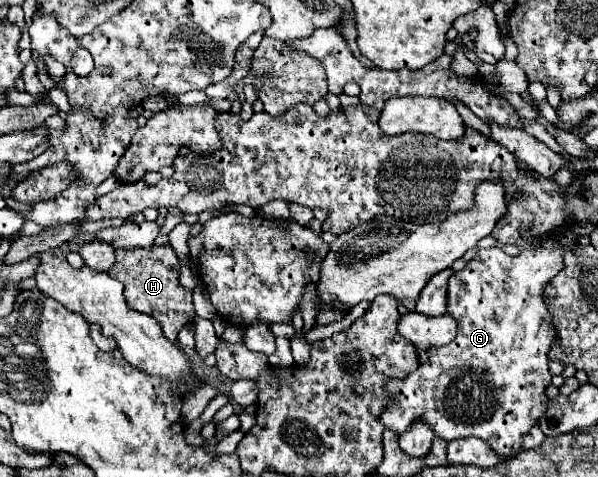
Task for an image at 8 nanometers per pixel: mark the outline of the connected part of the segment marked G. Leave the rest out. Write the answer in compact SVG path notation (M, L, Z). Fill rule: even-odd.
M501 248L479 250L477 256L449 280L447 312L451 312L457 322L457 338L445 346L429 348L429 360L419 364L419 368L407 378L385 380L383 390L387 404L379 414L379 422L401 436L421 420L435 432L435 436L447 438L447 442L477 436L485 440L497 456L513 458L521 450L525 434L539 424L539 418L549 406L547 388L553 378L549 370L549 350L559 338L553 328L545 286L561 268L563 250L559 248L539 248L535 252L521 252L519 256L507 256Z

